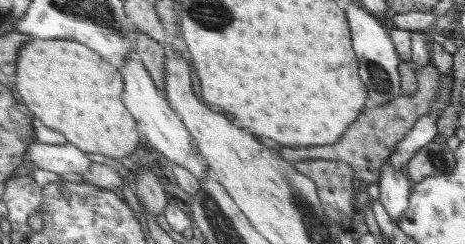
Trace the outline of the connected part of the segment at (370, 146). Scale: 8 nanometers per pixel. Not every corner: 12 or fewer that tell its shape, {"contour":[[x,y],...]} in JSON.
{"contour":[[434,65],[418,88],[366,108],[333,146],[279,148],[293,164],[346,162],[368,184],[425,114],[441,86]]}

